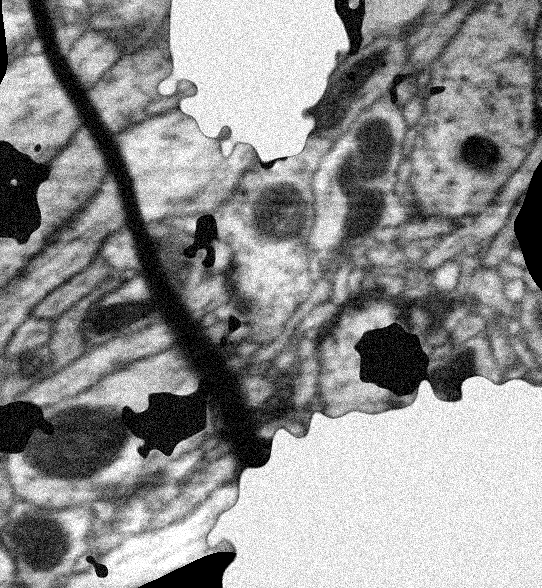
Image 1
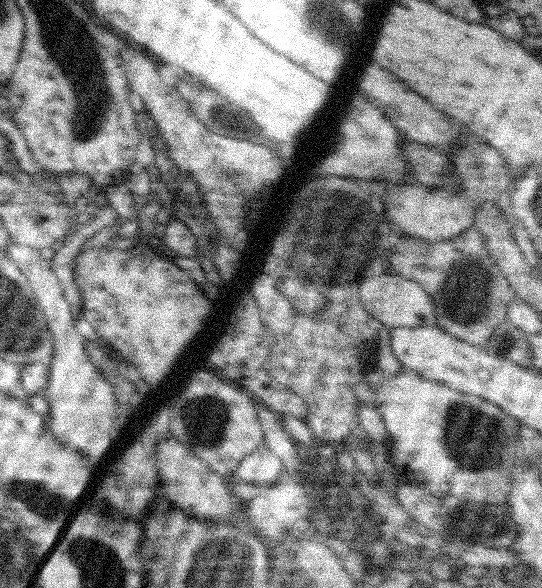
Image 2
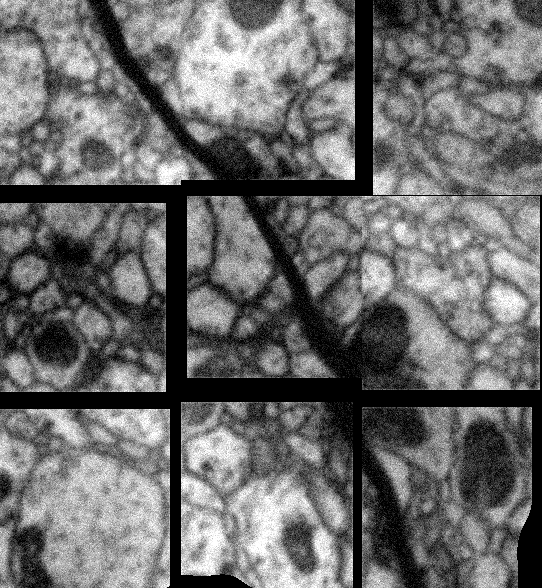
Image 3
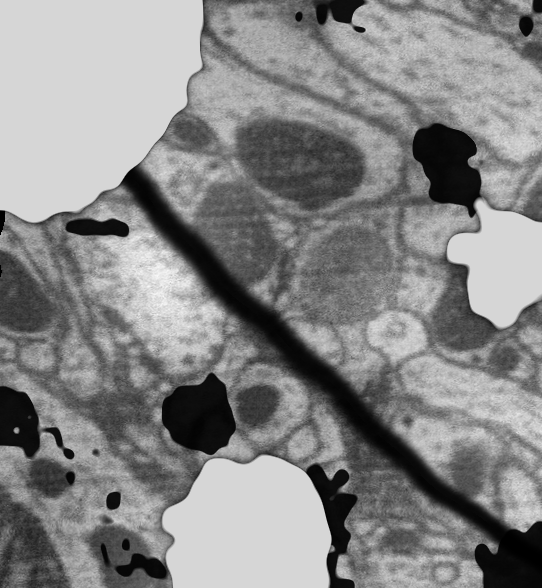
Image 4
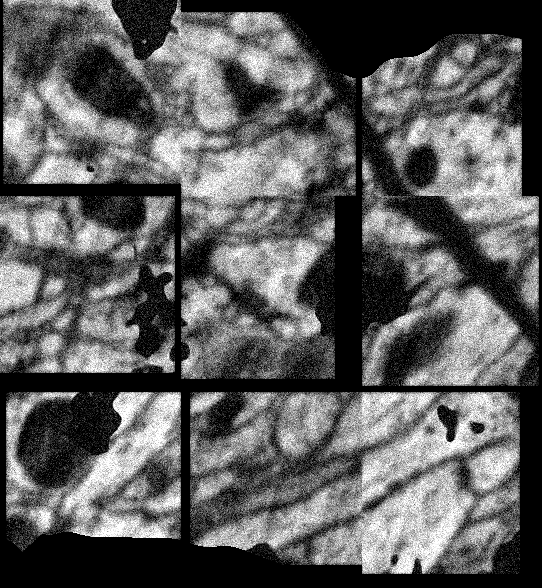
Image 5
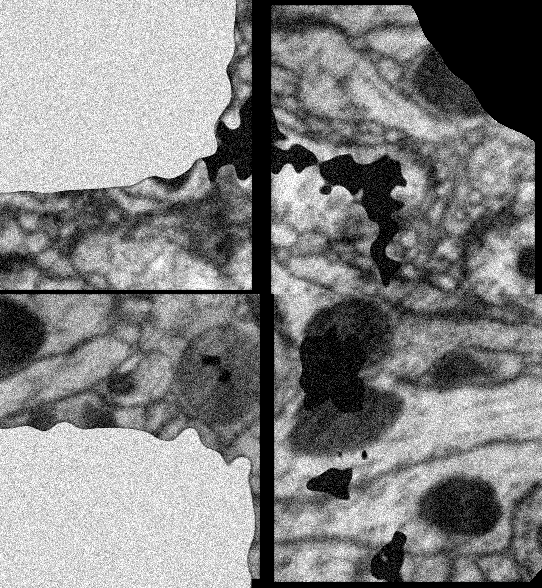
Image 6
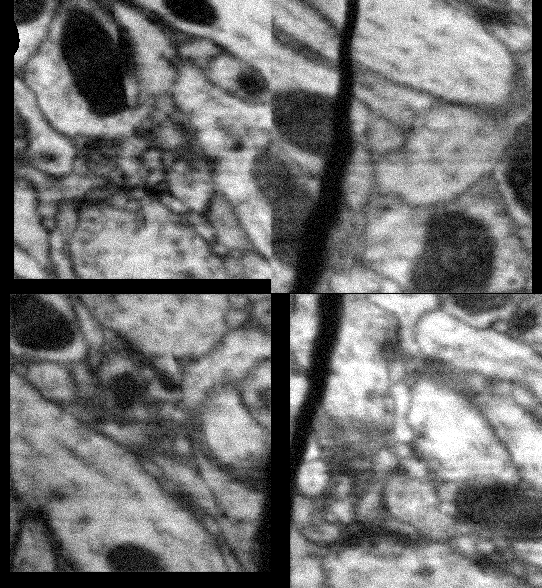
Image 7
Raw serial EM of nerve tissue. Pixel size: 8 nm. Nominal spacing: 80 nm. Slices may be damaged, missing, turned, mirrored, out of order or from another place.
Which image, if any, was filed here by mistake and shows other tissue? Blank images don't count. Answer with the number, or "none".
3

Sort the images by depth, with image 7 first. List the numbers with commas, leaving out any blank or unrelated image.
7, 4, 2, 6, 5, 1

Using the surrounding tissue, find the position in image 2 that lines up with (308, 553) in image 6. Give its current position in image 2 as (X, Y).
(420, 74)

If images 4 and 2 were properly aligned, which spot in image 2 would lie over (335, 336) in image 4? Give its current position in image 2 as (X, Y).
(327, 296)

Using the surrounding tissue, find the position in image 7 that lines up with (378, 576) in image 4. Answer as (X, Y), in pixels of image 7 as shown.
(358, 579)

